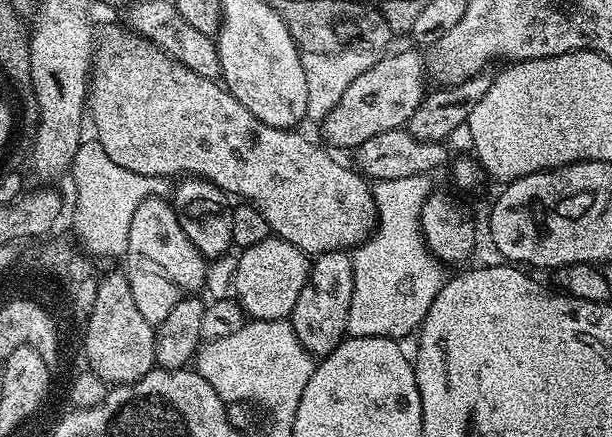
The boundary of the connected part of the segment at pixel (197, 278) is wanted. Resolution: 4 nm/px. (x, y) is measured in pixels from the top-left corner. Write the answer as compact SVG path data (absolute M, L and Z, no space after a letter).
M160 195L147 197L142 199L142 203L138 203L134 211L134 219L130 219L128 246L122 264L124 264L122 269L127 276L128 286L134 295L134 304L138 307L138 311L142 311L142 319L149 321L153 327L159 325L162 319L166 319L166 315L170 315L171 309L178 303L182 303L182 299L199 294L201 292L199 289L204 285L206 258L196 250L194 243L190 243L190 239L186 239L186 231L182 231L176 212Z

